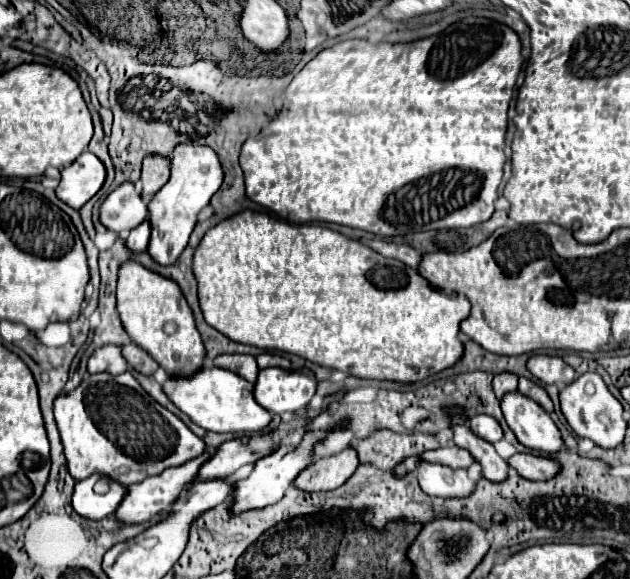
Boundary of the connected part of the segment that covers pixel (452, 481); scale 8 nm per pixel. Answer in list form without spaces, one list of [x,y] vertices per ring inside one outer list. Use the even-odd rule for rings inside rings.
[[[418,461],[416,477],[424,493],[436,497],[466,497],[474,491],[474,481],[468,477],[466,469]]]

